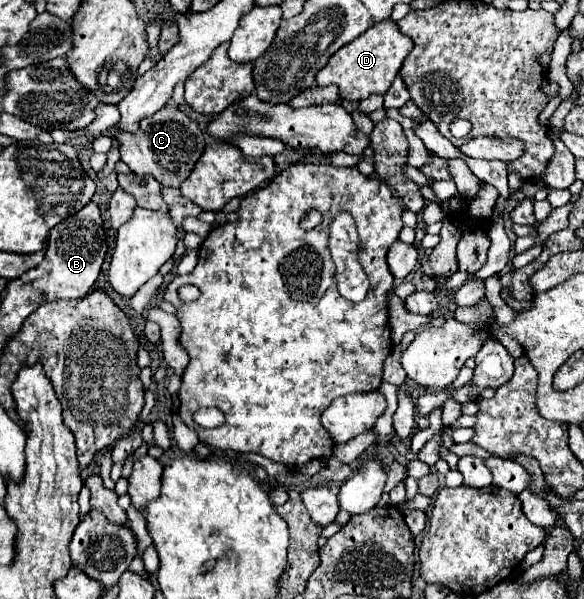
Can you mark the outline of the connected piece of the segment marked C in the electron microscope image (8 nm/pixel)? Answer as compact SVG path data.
M169 106L155 112L151 118L143 118L139 134L123 134L121 130L117 130L115 138L121 142L121 160L135 174L153 176L161 186L169 188L179 188L181 182L187 180L195 162L205 150L205 134L199 124L183 110L173 110Z

